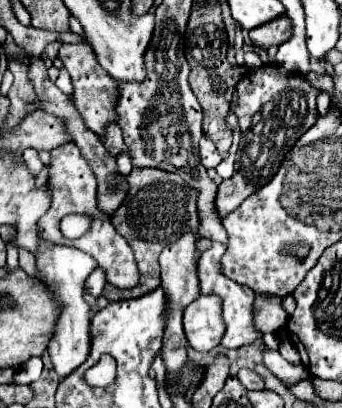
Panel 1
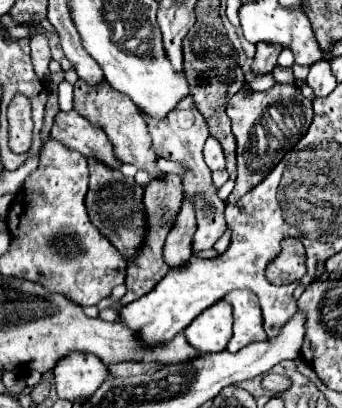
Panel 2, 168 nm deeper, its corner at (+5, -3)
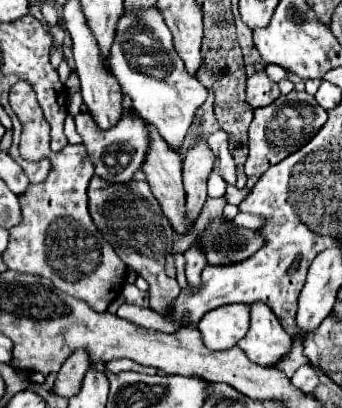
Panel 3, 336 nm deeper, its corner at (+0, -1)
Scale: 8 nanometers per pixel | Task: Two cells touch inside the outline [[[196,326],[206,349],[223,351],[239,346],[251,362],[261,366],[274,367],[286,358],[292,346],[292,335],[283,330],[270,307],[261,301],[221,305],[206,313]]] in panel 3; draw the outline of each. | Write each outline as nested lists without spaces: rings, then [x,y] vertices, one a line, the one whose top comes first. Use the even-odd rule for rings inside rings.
[[[261,301],[248,304],[249,330],[237,346],[253,363],[274,367],[290,353],[292,335],[283,330],[270,307]]]
[[[244,303],[221,305],[196,323],[206,349],[223,351],[236,347],[249,330],[249,306]]]

